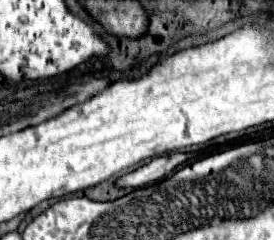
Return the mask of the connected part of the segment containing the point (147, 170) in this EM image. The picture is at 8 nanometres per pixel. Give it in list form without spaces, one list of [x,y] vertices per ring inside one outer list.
[[[170,153],[170,155],[162,155],[162,157],[156,157],[148,163],[144,163],[142,167],[138,167],[136,171],[130,171],[126,175],[122,175],[118,181],[116,181],[116,187],[132,187],[132,189],[138,189],[138,187],[144,187],[144,185],[150,185],[150,183],[156,183],[164,177],[168,177],[178,165],[186,163],[190,159],[188,153]]]

